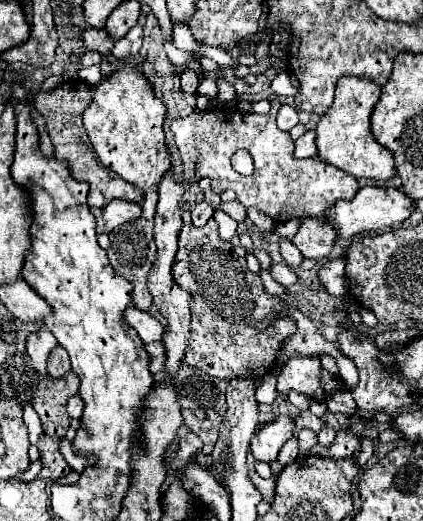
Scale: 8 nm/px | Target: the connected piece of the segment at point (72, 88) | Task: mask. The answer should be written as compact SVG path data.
M67 80L63 82L61 86L57 86L55 90L49 90L49 92L37 92L33 96L33 104L35 108L43 114L45 122L47 122L47 130L49 130L49 136L51 136L51 142L55 146L55 158L57 160L65 160L69 164L69 170L71 170L71 176L79 182L87 182L91 186L89 190L89 196L87 196L87 204L91 208L105 208L107 202L119 198L119 200L127 200L127 202L141 202L143 200L143 192L139 188L135 188L133 184L125 182L123 178L119 176L111 176L109 170L101 168L99 162L95 160L95 150L91 150L91 142L85 134L85 128L83 128L83 120L81 120L81 114L83 110L89 106L91 102L91 92L93 92L93 86L83 82L83 80Z

